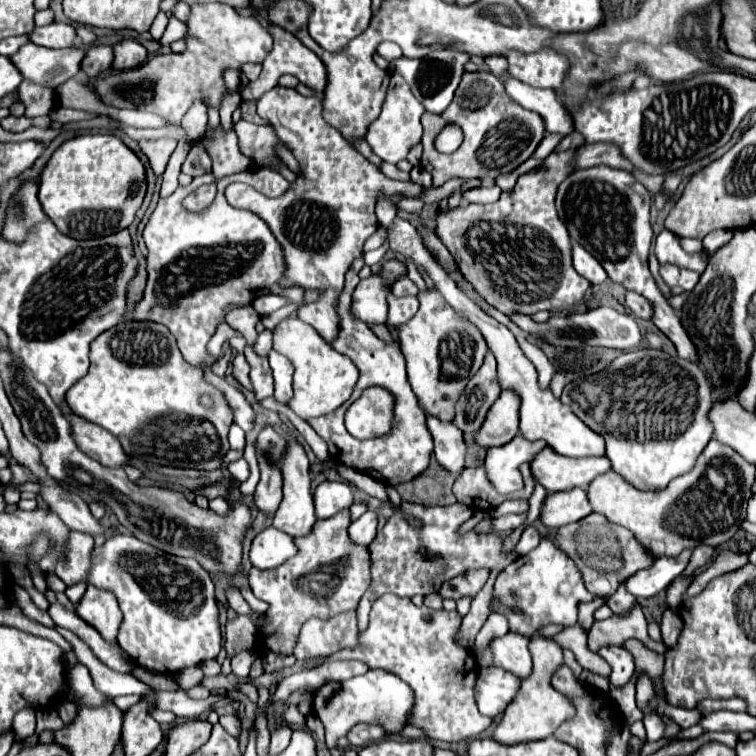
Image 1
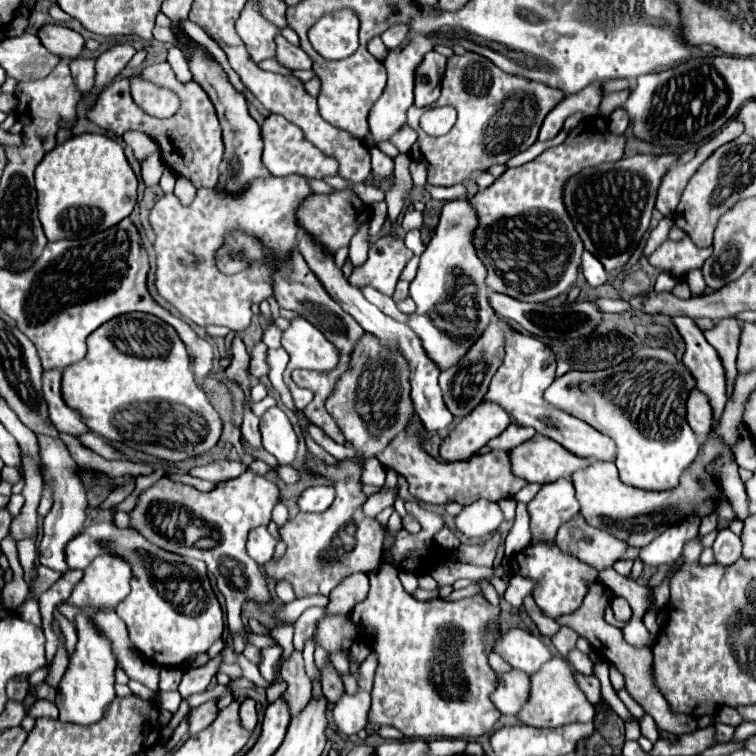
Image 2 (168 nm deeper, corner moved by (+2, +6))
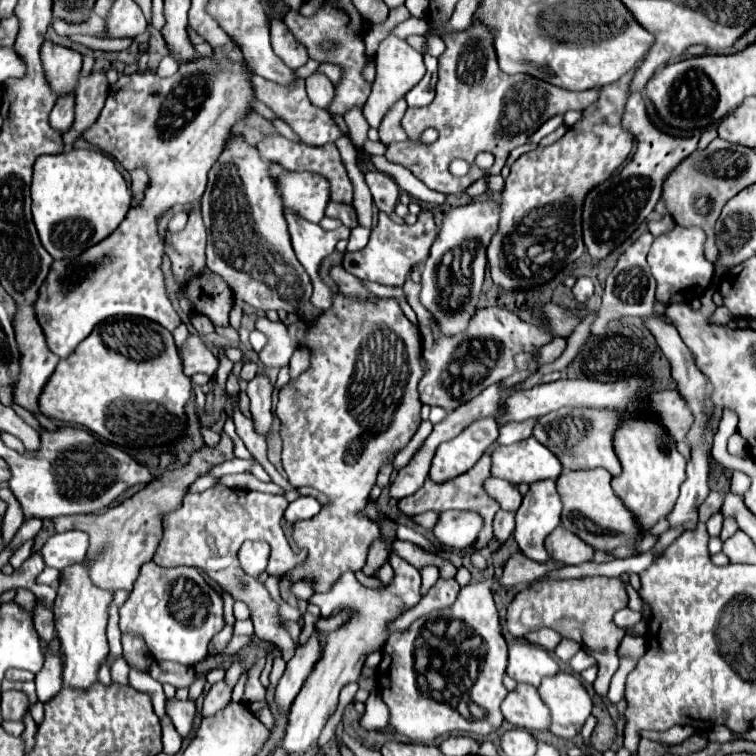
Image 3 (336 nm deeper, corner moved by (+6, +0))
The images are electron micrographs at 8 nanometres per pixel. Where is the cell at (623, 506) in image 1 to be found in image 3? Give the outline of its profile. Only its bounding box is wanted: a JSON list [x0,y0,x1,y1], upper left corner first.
[557,468,641,550]

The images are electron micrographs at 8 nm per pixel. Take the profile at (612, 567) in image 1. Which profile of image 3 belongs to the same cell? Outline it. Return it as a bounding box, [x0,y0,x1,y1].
[545,526,595,564]

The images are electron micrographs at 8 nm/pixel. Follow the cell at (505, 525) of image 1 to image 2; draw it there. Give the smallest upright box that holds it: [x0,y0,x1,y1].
[455,500,503,538]

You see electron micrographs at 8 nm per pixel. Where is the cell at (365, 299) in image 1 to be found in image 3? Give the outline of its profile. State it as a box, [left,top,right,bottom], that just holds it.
[343,212,437,286]

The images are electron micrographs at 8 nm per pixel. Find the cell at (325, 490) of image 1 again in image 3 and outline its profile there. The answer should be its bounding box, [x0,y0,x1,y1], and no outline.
[285,496,321,524]

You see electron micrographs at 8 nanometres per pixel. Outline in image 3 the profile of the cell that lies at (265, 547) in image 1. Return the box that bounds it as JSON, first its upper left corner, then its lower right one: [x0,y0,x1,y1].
[237,542,269,576]

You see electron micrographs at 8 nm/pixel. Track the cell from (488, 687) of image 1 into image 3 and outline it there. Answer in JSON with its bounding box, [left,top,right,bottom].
[503,684,551,730]

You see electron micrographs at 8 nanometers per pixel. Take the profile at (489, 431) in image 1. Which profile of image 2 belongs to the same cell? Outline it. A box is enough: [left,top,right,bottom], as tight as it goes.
[441,402,511,462]

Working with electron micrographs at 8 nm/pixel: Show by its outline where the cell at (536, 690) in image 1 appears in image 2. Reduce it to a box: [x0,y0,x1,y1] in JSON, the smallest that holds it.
[517,656,595,728]

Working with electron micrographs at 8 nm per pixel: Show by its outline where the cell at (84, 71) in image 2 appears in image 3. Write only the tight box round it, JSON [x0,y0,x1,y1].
[49,94,75,134]

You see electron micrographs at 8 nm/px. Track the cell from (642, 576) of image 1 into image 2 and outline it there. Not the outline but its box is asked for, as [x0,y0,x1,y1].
[641,520,697,568]

